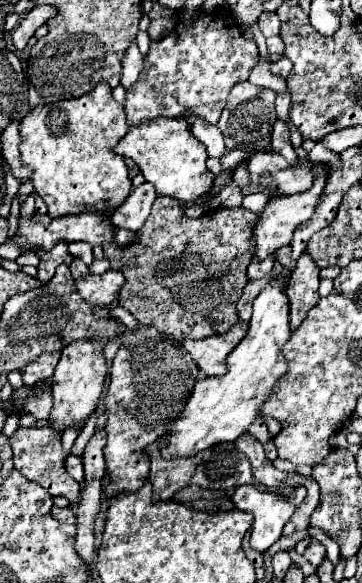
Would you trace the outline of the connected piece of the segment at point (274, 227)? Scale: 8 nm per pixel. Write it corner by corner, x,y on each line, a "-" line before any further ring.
314,166
312,172
314,172
314,184
312,184
310,190
300,192
300,194
292,194
292,196
282,196
282,198
268,200
266,208
260,214
260,220
256,222
256,226
252,230
252,238
254,238
254,258
256,260
264,260
270,254
274,254
278,248
290,244
296,226
302,224
302,222
306,222
314,214
316,200
318,200
320,192
324,190
324,184
328,180
328,174
326,174
324,166

